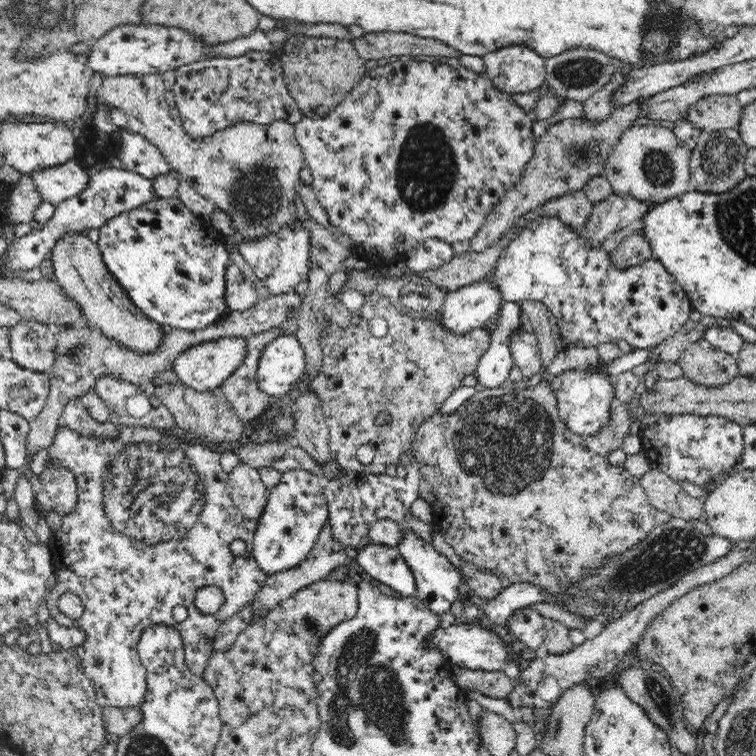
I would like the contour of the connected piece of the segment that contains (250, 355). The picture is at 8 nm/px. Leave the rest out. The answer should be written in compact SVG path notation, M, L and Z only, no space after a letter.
M276 327L246 340L244 360L220 386L244 425L260 418L274 401L278 402L278 399L260 390L256 383L256 370L264 347L282 334L282 328Z

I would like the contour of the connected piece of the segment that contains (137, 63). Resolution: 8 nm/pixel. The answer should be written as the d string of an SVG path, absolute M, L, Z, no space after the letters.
M122 25L109 30L102 38L91 42L87 67L103 78L120 75L146 75L175 71L180 66L206 59L206 44L195 40L192 34L178 27L164 25Z

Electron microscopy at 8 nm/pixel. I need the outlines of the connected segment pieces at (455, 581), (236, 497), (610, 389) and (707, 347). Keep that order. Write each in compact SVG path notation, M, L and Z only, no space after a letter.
M408 532L404 536L404 540L400 542L400 546L397 548L399 549L400 555L404 557L408 566L412 569L414 577L416 578L416 597L438 616L446 611L452 612L452 604L456 600L461 601L463 598L461 586L463 583L467 583L465 574L462 573L460 568L452 565L446 556L436 552L431 544L424 542L421 537L412 534L412 532Z
M240 462L228 473L227 489L234 506L246 519L258 519L263 513L270 490L260 478L259 471Z
M601 360L597 366L586 366L584 369L564 371L552 378L550 387L557 398L559 417L574 433L586 437L596 434L611 417L611 410L617 403L612 377L605 370Z
M704 338L684 350L678 363L684 377L706 387L721 387L739 374L736 357L713 347Z

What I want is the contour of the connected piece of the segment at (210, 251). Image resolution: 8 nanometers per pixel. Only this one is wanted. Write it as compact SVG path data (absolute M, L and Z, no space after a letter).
M178 196L170 198L153 198L150 202L140 204L138 208L128 210L118 216L112 217L106 221L104 226L99 228L99 239L97 240L98 248L101 250L102 258L106 268L120 285L127 292L130 300L151 322L157 323L160 326L172 327L179 330L196 331L216 323L218 318L227 312L226 301L224 300L224 280L226 274L226 266L231 262L230 253L226 251L224 234L221 233L214 225L204 223L204 221L196 217L192 212L182 203Z

